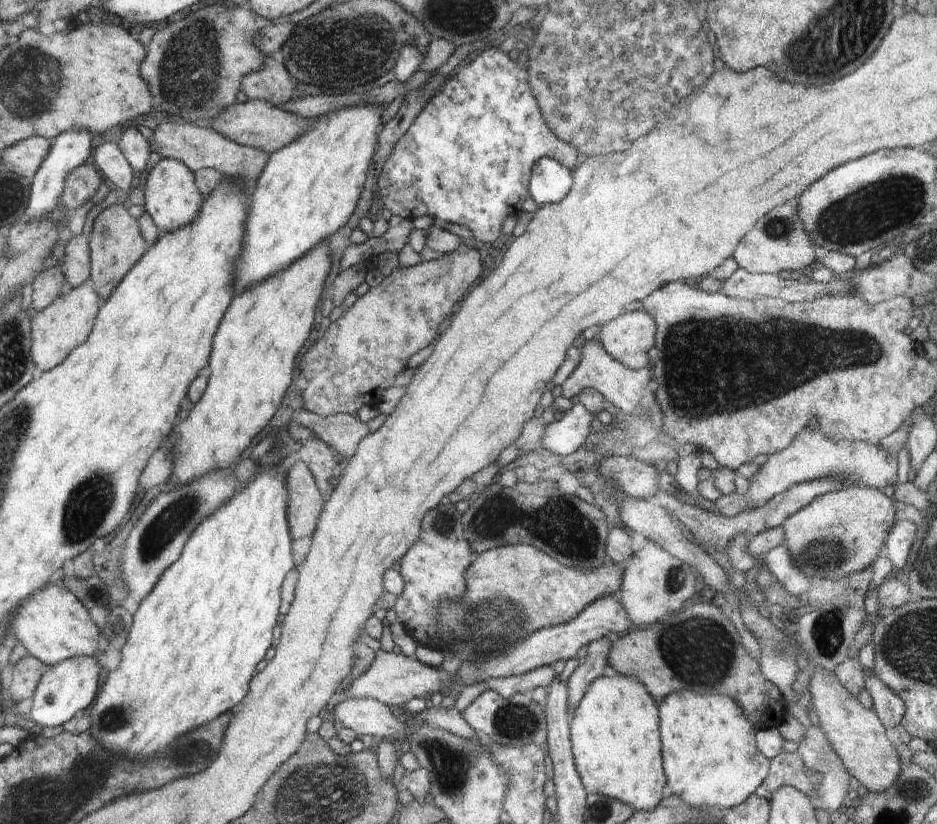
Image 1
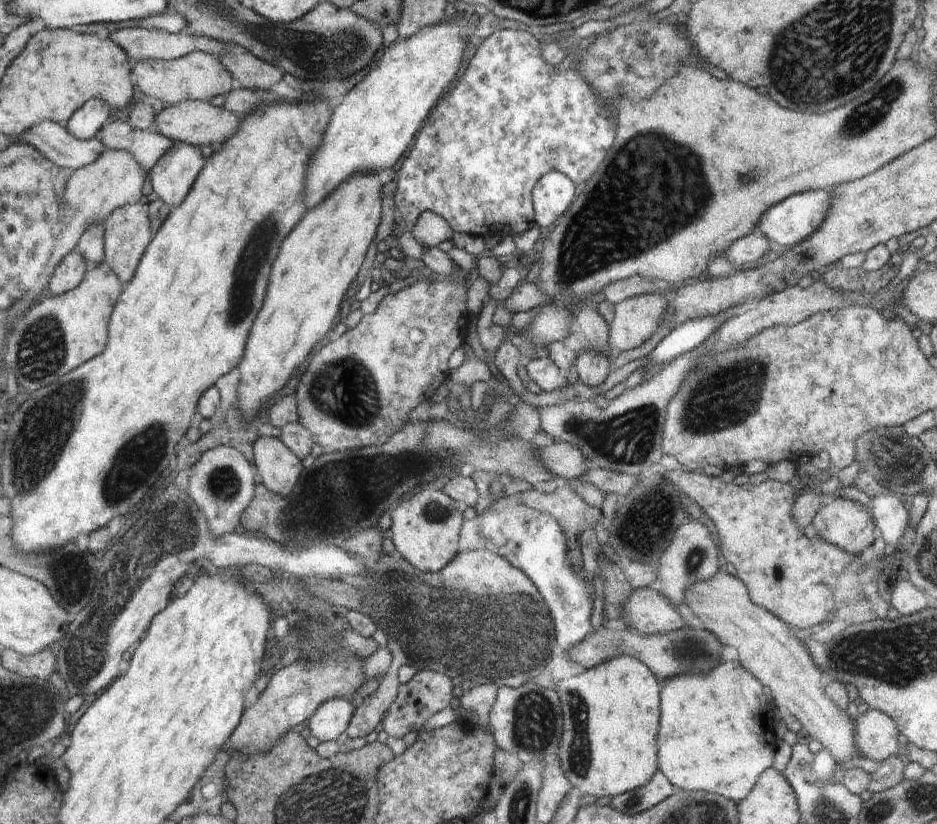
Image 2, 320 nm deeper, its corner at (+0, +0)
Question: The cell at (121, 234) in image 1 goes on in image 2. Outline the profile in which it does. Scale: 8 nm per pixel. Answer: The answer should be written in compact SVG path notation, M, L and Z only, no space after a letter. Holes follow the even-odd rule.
M142 203L124 205L114 209L104 220L105 226L105 260L104 262L118 275L122 282L129 282L134 276L138 263L146 250L148 243L153 240L150 236L150 222L142 208Z

